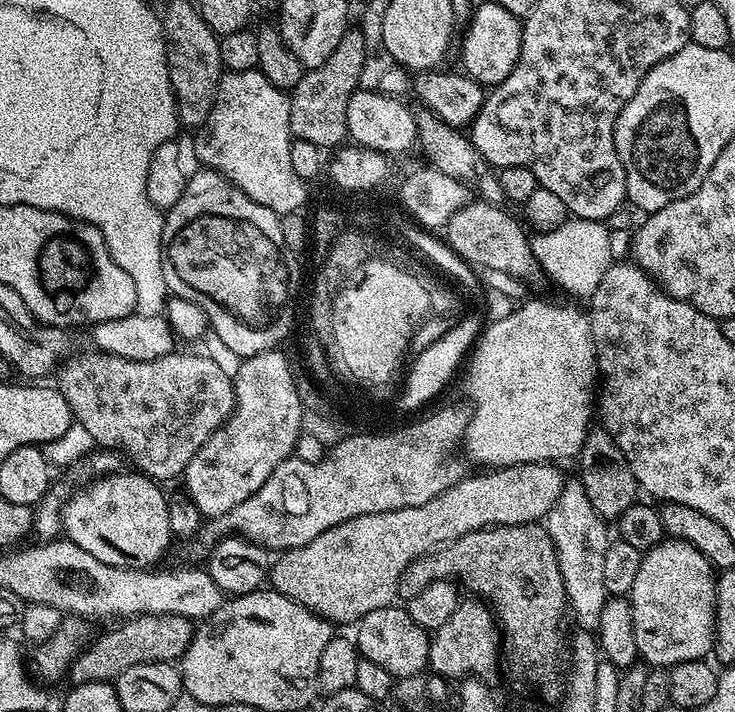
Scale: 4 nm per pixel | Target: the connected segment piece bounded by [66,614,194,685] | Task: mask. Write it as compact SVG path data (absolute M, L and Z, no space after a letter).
M146 614L144 616L133 616L117 623L109 632L104 632L88 649L77 651L76 659L73 660L71 668L68 669L67 679L72 679L73 685L85 684L86 682L98 682L99 680L115 681L130 666L138 666L142 662L176 662L184 655L190 646L194 635L193 621L187 620L178 614Z

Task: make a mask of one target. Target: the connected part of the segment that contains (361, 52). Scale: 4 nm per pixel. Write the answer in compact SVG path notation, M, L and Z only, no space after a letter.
M352 26L322 66L305 71L298 86L290 92L290 130L295 139L310 142L317 150L339 149L349 139L346 106L359 89L359 75L362 74L364 60L369 56L370 49L363 34L359 27Z

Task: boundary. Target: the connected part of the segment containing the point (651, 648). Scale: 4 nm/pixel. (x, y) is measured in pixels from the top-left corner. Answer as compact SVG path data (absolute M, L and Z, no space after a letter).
M665 538L641 555L638 574L634 574L630 603L634 642L638 642L639 659L643 663L656 670L670 670L675 664L703 660L713 651L716 638L716 578L717 573L707 558L681 540Z

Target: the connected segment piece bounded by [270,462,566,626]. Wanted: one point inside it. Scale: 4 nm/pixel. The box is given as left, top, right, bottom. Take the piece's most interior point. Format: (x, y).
(355, 567)

